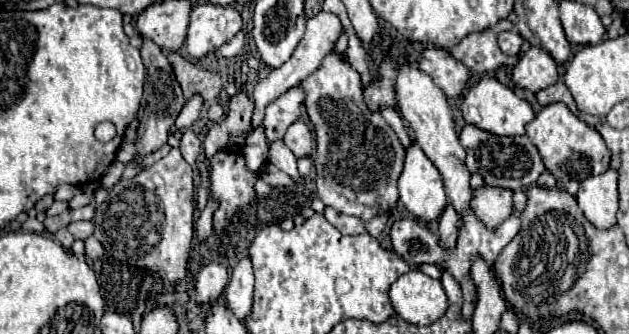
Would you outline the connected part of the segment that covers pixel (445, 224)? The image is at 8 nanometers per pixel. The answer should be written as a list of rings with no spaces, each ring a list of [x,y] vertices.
[[[451,204],[445,208],[443,216],[439,218],[437,234],[443,248],[453,248],[453,244],[457,244],[457,214]]]

